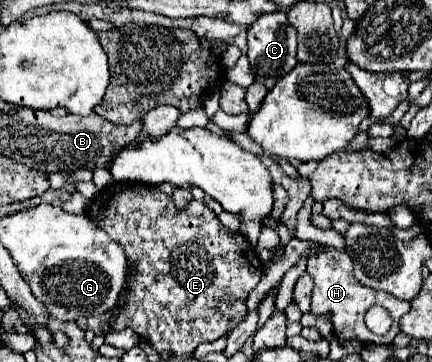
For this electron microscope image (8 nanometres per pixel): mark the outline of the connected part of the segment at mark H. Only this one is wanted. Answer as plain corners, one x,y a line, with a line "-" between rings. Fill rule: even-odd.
324,246
316,256
308,258
308,274
314,280
314,290
312,290
312,312
314,314
330,314
330,320
334,324
334,336
338,340
358,340
362,344
392,344
394,336
400,332
400,318
410,310
410,302
402,302
394,298
388,292
380,290
368,290
360,286
352,278
352,260
344,250
336,250
332,246
-
380,304
392,314
392,328
384,336
376,336
370,332
364,324
364,314
368,312
370,306

